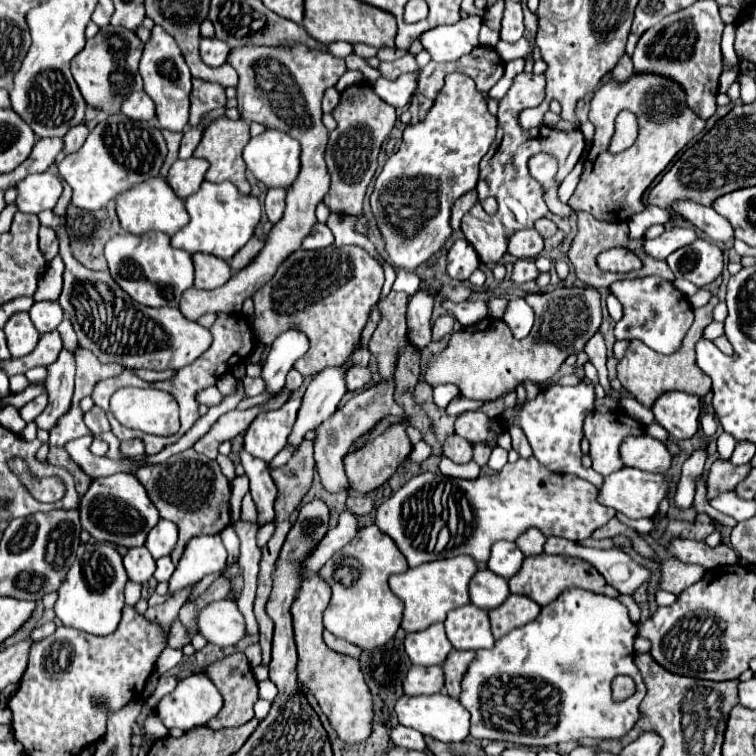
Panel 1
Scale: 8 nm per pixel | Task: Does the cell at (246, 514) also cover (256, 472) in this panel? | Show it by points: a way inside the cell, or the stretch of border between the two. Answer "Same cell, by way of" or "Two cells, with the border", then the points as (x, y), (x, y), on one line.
Two cells, with the border (250, 491), (251, 496), (253, 496), (253, 502), (255, 502), (255, 506), (258, 510), (258, 524)

